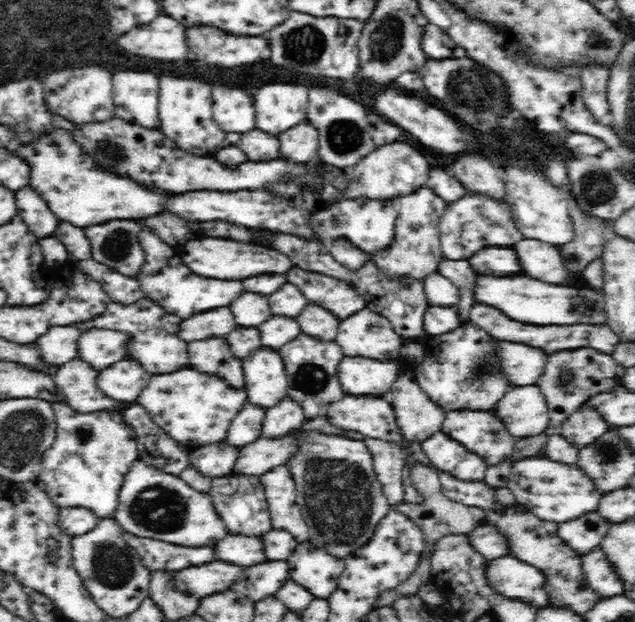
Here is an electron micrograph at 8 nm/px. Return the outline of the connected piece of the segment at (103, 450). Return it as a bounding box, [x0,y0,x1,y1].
[41,401,141,520]

